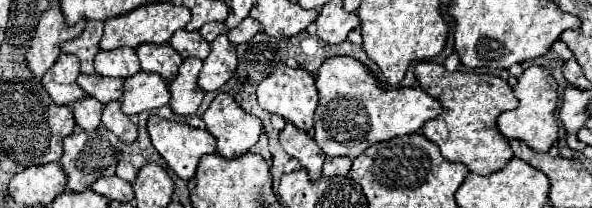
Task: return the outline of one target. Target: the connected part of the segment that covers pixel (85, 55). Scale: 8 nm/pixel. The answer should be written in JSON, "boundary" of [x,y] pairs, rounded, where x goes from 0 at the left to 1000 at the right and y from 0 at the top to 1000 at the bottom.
{"boundary":[[[149,106],[135,183],[118,192],[115,212],[105,212],[101,231],[108,260],[125,260],[135,288],[139,356],[159,356],[159,269],[169,240],[172,135],[176,135],[172,106]]]}

